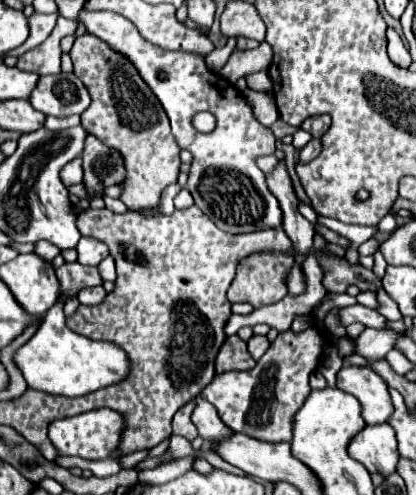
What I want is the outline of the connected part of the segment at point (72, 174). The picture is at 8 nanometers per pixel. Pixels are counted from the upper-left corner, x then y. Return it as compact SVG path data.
M74 158L72 162L68 162L62 172L60 178L64 182L64 186L72 186L72 184L80 184L82 182L82 160Z

